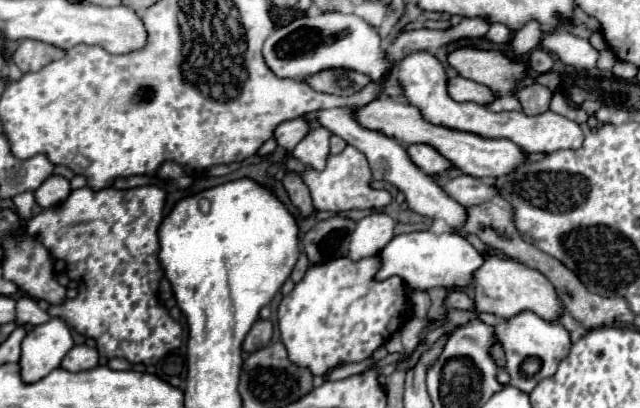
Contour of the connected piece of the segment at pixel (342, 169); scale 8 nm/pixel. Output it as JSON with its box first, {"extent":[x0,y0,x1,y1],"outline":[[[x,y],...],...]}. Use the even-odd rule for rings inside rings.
{"extent":[285,146,391,212],"outline":[[[347,146],[341,154],[331,154],[327,158],[327,166],[323,172],[311,170],[307,166],[303,166],[299,160],[289,158],[285,164],[287,170],[295,170],[303,176],[305,184],[311,190],[311,198],[313,198],[313,206],[315,210],[329,210],[329,212],[341,212],[341,210],[363,210],[363,208],[383,208],[391,202],[391,194],[387,190],[373,190],[371,188],[371,170],[367,164],[367,158],[363,152],[359,152],[353,146]]]}

